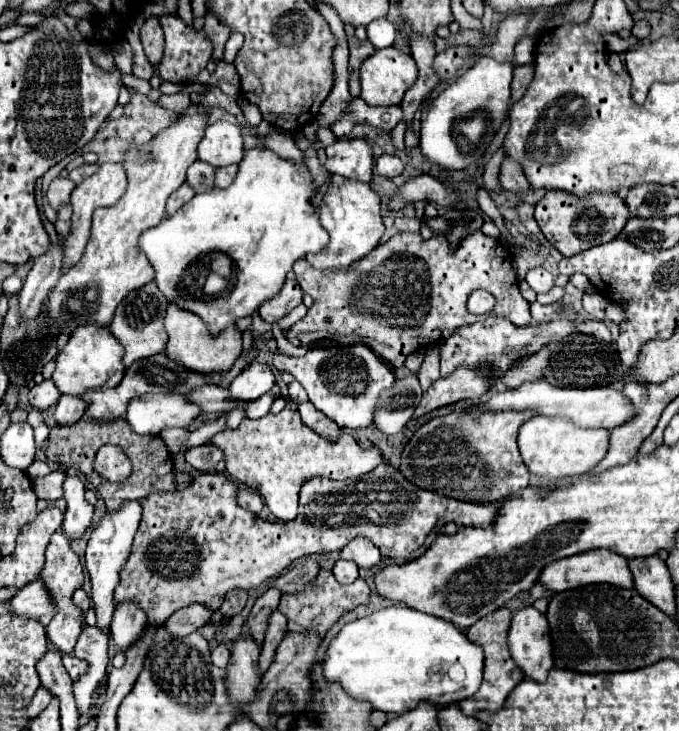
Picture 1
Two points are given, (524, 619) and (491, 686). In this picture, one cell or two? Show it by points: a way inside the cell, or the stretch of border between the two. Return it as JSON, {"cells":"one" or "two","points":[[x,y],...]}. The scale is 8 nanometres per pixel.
{"cells":"two","points":[[513,613],[512,620],[509,622],[507,636],[508,651],[511,658],[515,661],[517,668],[521,669],[521,672],[524,674],[524,678]]}

